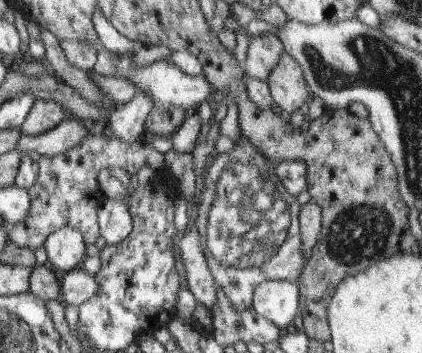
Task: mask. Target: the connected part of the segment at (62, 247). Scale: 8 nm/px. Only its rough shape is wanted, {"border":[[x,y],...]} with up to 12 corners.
{"border":[[63,226],[44,245],[48,265],[70,272],[85,255],[81,231]]}

